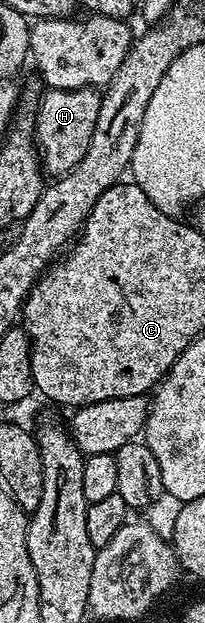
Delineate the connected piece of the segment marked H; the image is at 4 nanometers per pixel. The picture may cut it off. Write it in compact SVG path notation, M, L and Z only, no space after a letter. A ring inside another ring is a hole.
M93 88L87 90L46 89L42 93L41 102L37 105L35 141L46 175L67 174L79 164L79 160L83 160L87 152L87 144L91 144L91 132L95 132L95 120L99 120L100 107L101 94Z

